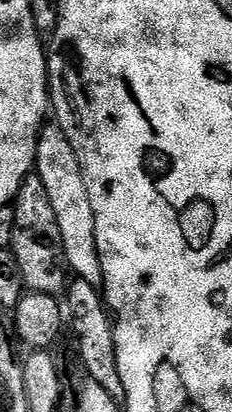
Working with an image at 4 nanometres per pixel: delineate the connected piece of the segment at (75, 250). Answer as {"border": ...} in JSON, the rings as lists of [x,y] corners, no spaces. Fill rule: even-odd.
{"border":[[[46,124],[37,134],[35,175],[43,183],[51,211],[55,213],[55,223],[59,225],[61,236],[61,256],[68,272],[76,280],[100,286],[103,282],[103,269],[95,243],[95,217],[91,211],[91,199],[87,195],[79,159],[75,159],[71,143],[67,143],[63,131],[56,124]]]}

